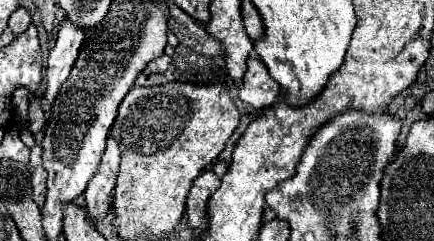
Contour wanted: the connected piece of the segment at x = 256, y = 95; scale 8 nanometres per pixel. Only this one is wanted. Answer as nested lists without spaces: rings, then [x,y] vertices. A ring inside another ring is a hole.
[[[251,54],[247,60],[247,72],[239,86],[239,98],[257,110],[271,108],[277,102],[281,86],[269,76],[265,64]]]

